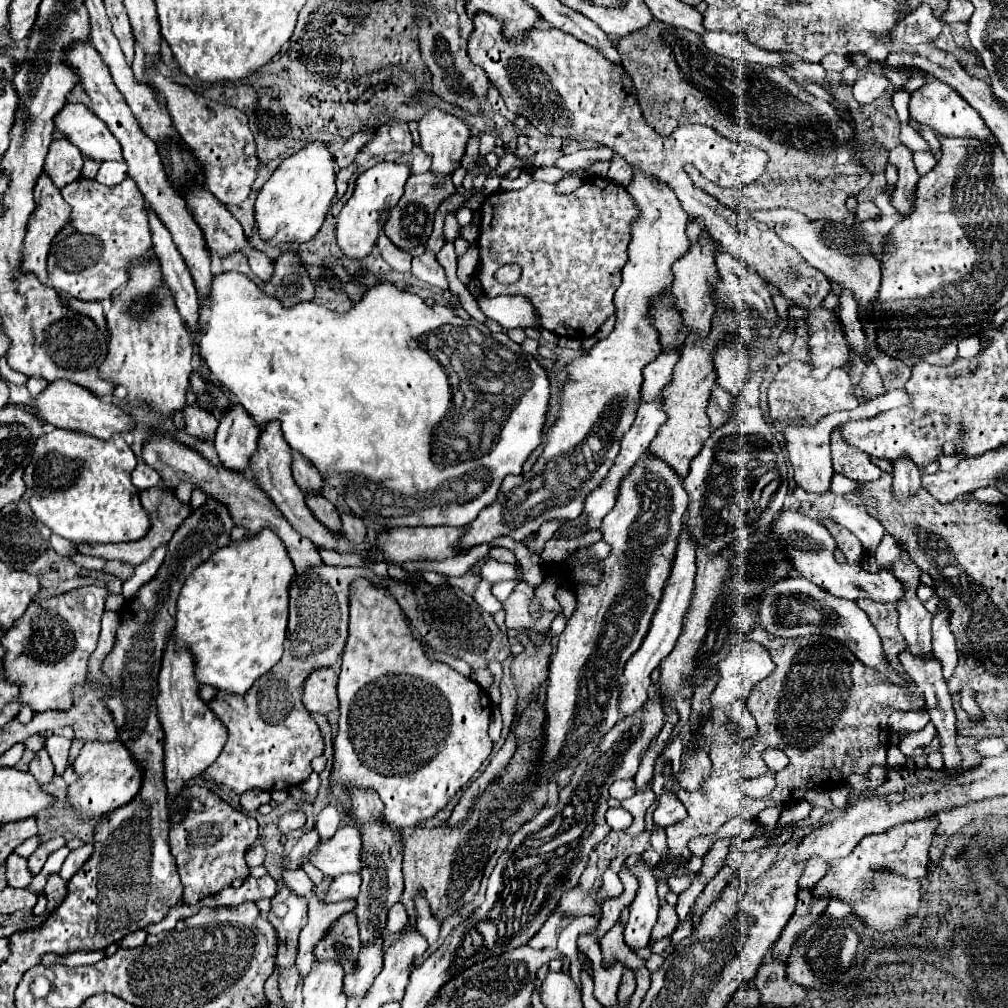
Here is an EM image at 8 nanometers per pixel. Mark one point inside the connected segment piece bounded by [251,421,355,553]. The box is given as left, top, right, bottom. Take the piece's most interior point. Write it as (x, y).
(270, 463)

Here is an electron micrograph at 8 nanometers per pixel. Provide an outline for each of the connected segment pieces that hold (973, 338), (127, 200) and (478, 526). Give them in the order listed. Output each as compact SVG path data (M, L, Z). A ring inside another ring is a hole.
M972 333L963 337L963 339L958 344L958 356L960 357L974 357L979 353L979 335L977 333Z
M79 177L60 191L70 205L71 212L78 214L55 237L55 243L49 251L49 285L61 295L71 295L81 301L109 299L117 289L125 285L125 267L129 265L129 261L149 255L149 207L131 179L107 187L95 179Z
M643 171L633 175L627 193L639 209L639 215L631 225L629 261L623 267L623 283L615 293L617 323L613 333L597 341L587 355L567 365L569 379L565 383L563 407L557 423L547 433L547 445L541 457L527 475L505 477L497 501L489 505L489 509L483 509L469 525L469 533L465 533L467 549L489 543L501 535L523 541L545 521L577 519L583 513L585 497L605 479L621 449L621 437L635 421L641 405L641 371L661 353L657 333L647 323L649 297L663 293L673 283L673 261L689 249L685 235L689 215L681 209L679 199L667 183Z

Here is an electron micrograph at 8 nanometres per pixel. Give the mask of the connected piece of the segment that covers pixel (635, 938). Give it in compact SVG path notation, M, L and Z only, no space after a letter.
M639 861L631 871L639 879L639 891L637 897L631 903L631 913L629 913L629 923L625 927L625 945L635 953L641 947L647 947L649 943L649 933L657 921L659 913L659 897L657 897L657 883L651 875L651 869Z

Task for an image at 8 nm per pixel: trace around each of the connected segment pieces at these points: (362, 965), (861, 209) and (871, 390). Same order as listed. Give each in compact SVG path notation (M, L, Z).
M383 941L361 947L361 957L357 961L355 971L349 973L343 981L343 993L347 999L351 999L351 997L361 999L371 989L377 973L381 971L381 965L383 965L381 945L383 945Z
M861 201L859 205L857 205L857 211L855 211L855 219L857 221L867 221L867 219L873 219L873 217L877 217L879 215L879 209L875 207L875 203L873 201Z
M865 357L865 361L867 361L867 371L865 371L865 377L863 377L861 383L863 383L867 399L871 399L875 395L885 393L885 389L883 389L883 381L881 381L881 375L877 373L877 369L873 369L873 365L871 365L871 361L867 357Z

